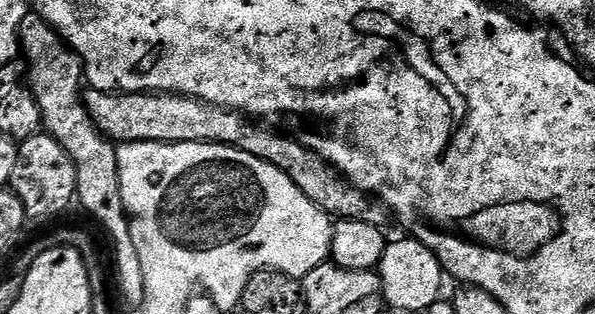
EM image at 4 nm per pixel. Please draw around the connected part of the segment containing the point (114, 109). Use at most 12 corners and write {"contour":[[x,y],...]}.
{"contour":[[87,89],[109,142],[220,144],[284,172],[334,220],[392,215],[330,163],[236,110]]}

